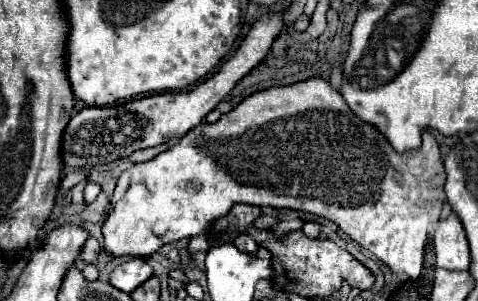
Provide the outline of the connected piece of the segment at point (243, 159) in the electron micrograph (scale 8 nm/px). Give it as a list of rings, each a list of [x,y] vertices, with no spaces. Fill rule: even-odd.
[[[311,77],[307,81],[295,83],[295,85],[285,85],[285,87],[271,87],[259,93],[253,93],[251,97],[247,97],[245,101],[241,101],[233,111],[221,115],[221,119],[213,125],[197,125],[195,129],[191,129],[185,137],[179,139],[177,145],[173,145],[171,149],[167,149],[165,153],[157,155],[151,161],[133,165],[131,169],[127,169],[119,183],[117,189],[111,197],[111,209],[109,215],[103,223],[103,247],[107,255],[113,257],[151,257],[155,251],[159,251],[163,245],[185,239],[185,237],[195,237],[195,235],[205,235],[211,229],[211,223],[219,217],[225,217],[229,213],[229,209],[237,203],[247,203],[247,205],[257,205],[257,207],[287,207],[287,209],[295,209],[295,211],[307,211],[313,213],[317,217],[325,217],[329,221],[333,221],[335,225],[339,225],[341,231],[345,231],[353,241],[357,241],[361,247],[365,247],[367,251],[371,251],[377,259],[381,259],[395,275],[403,273],[411,279],[417,279],[421,269],[423,269],[423,249],[425,249],[425,241],[427,241],[427,233],[429,233],[429,225],[439,221],[439,213],[441,207],[445,203],[445,191],[443,191],[443,183],[445,183],[445,169],[443,169],[443,161],[439,155],[439,145],[435,141],[435,137],[425,131],[423,133],[423,145],[421,149],[415,151],[407,151],[403,155],[399,155],[389,141],[371,125],[363,123],[345,103],[345,99],[341,97],[339,91],[335,91],[325,79],[321,77]]]

